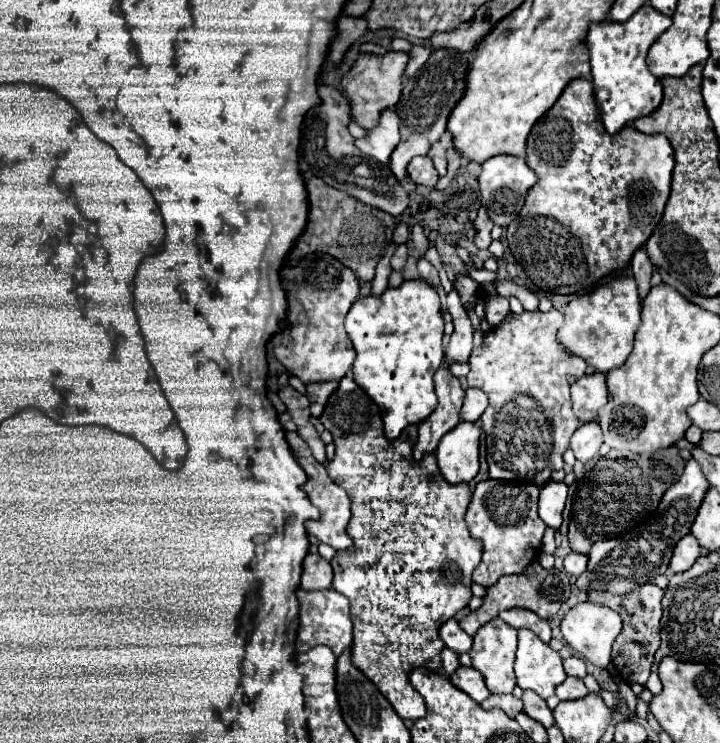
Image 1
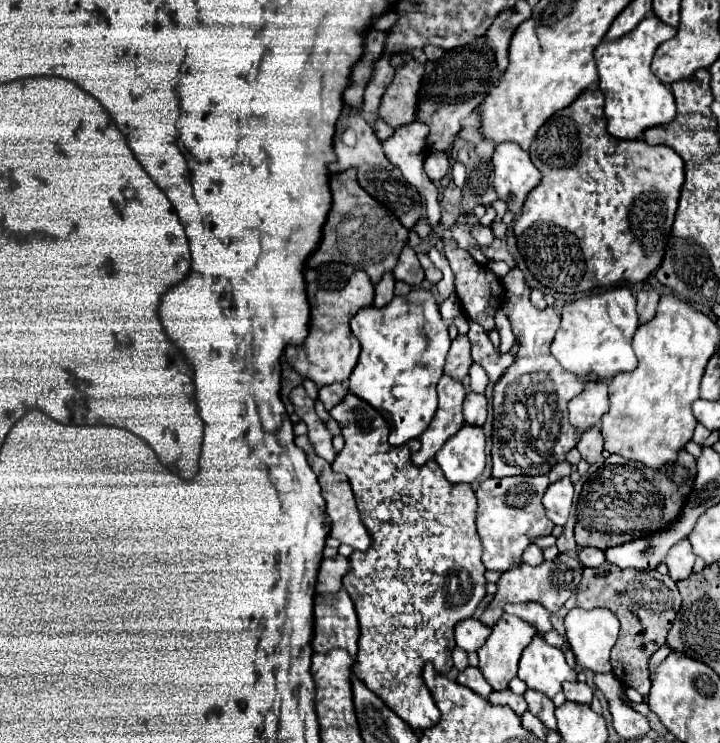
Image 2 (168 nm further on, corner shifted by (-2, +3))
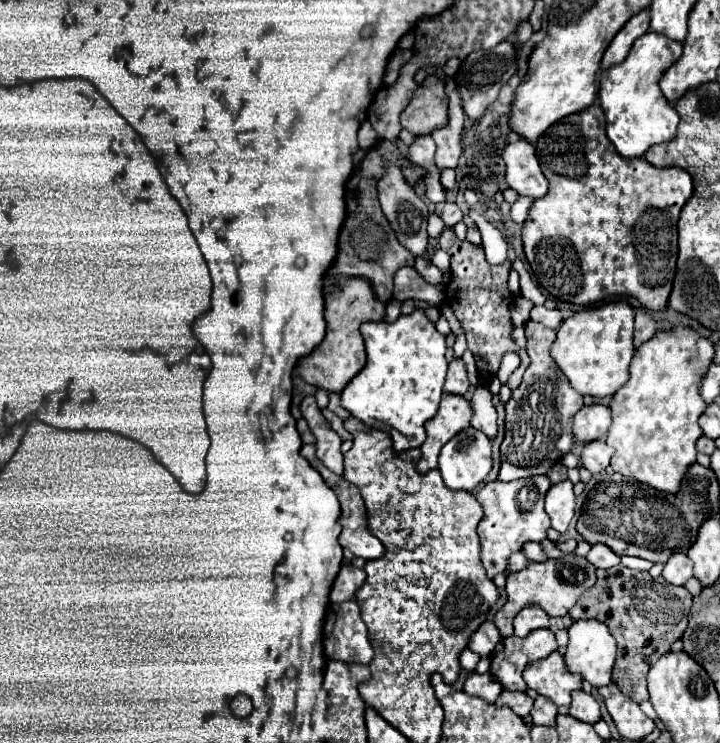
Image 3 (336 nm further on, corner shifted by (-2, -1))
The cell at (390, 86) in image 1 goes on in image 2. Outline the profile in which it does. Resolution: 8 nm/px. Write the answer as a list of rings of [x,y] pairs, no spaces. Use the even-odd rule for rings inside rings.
[[[410,60],[404,66],[396,68],[394,80],[384,90],[380,98],[378,116],[392,128],[398,128],[414,120],[416,92],[420,86],[422,72],[424,72],[424,66],[416,60]]]

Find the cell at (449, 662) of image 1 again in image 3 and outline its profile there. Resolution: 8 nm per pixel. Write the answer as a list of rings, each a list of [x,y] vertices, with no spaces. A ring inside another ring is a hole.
[[[464,650],[464,652],[462,652],[462,656],[460,656],[460,664],[462,664],[462,668],[464,668],[464,670],[468,670],[468,672],[474,672],[474,668],[476,668],[478,660],[480,660],[480,656],[478,656],[478,654],[474,654],[472,650]]]

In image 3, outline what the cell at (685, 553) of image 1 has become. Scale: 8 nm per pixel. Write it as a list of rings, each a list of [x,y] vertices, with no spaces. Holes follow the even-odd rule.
[[[682,552],[672,554],[670,560],[664,564],[662,576],[664,576],[670,584],[682,586],[688,578],[692,578],[692,562],[690,562],[690,558],[688,558],[686,554],[682,554]]]

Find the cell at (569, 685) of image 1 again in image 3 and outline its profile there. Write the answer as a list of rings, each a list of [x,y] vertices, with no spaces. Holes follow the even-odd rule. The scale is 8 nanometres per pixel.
[[[578,690],[572,694],[570,716],[574,716],[580,722],[586,722],[586,724],[596,724],[600,720],[600,706],[594,700],[594,696]]]

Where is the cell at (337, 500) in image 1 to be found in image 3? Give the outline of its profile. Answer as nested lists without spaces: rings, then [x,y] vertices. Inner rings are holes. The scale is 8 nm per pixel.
[[[336,474],[328,476],[326,482],[336,490],[342,506],[340,544],[348,548],[354,556],[360,556],[364,560],[376,560],[378,556],[382,556],[382,542],[368,532],[368,516],[360,490]]]

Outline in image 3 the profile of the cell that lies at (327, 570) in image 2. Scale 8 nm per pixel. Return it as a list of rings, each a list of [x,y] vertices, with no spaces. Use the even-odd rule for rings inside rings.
[[[342,566],[336,582],[334,582],[334,588],[332,588],[332,594],[330,594],[330,600],[332,602],[346,602],[346,600],[352,600],[356,590],[364,584],[366,580],[366,572],[356,568],[356,566]]]

